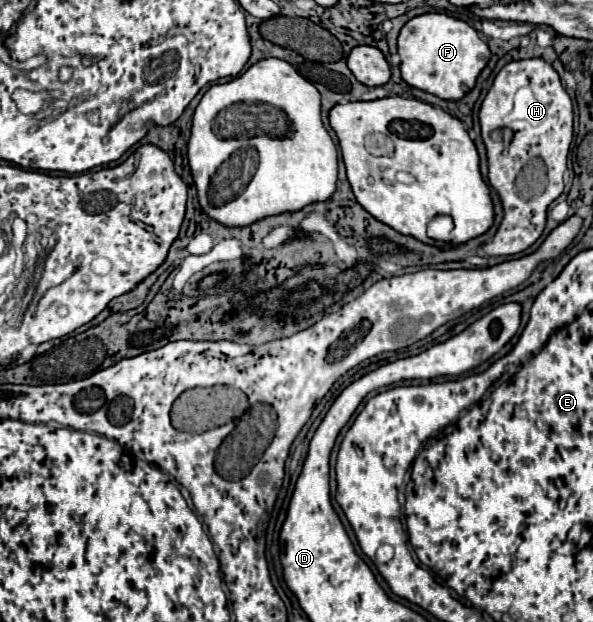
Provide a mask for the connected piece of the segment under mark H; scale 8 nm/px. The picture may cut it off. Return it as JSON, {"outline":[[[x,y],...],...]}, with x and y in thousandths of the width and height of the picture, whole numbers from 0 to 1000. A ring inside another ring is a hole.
{"outline":[[[917,95],[860,98],[836,121],[826,146],[820,150],[809,169],[809,204],[813,204],[820,243],[823,243],[823,291],[843,314],[850,349],[836,378],[826,387],[813,391],[809,397],[820,410],[870,410],[887,404],[911,381],[921,362],[921,336],[951,304],[948,281],[954,275],[958,240],[965,230],[965,191],[968,191],[965,159],[951,146],[941,117]],[[857,206],[863,211],[863,220],[860,220],[860,233],[853,236],[850,220]]]}

